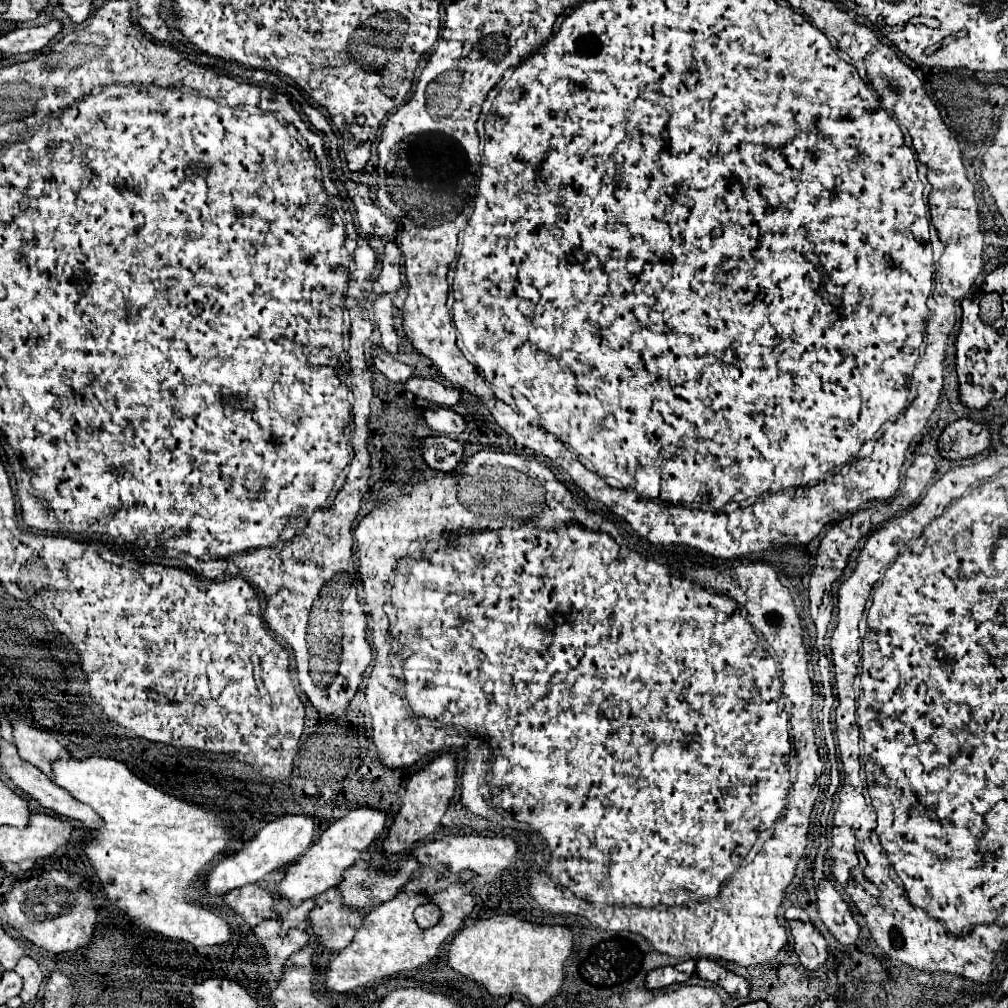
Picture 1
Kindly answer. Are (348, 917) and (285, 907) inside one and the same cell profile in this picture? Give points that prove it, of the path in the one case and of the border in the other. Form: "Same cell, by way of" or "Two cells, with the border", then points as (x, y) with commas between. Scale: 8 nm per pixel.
Two cells, with the border (310, 931), (311, 922), (309, 919), (309, 913), (316, 907), (316, 899)

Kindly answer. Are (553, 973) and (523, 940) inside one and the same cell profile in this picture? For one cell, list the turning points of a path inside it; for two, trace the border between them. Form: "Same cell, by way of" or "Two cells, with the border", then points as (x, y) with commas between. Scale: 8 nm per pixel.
Same cell, by way of (534, 956)

